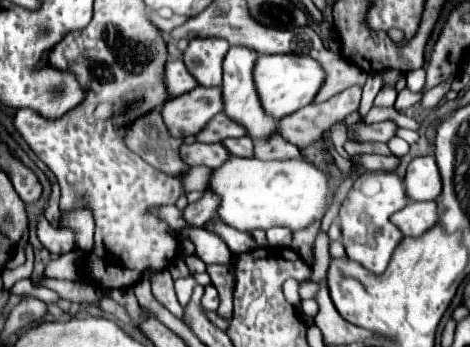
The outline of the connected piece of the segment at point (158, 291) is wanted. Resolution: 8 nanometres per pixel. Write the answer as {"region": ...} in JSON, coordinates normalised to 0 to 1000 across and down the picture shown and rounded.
{"region":[[[347,778],[338,790],[321,795],[321,830],[326,830],[326,853],[368,905],[377,911],[385,928],[394,928],[394,899],[389,882],[377,870],[372,836],[368,836],[368,801],[360,790],[360,778]]]}

